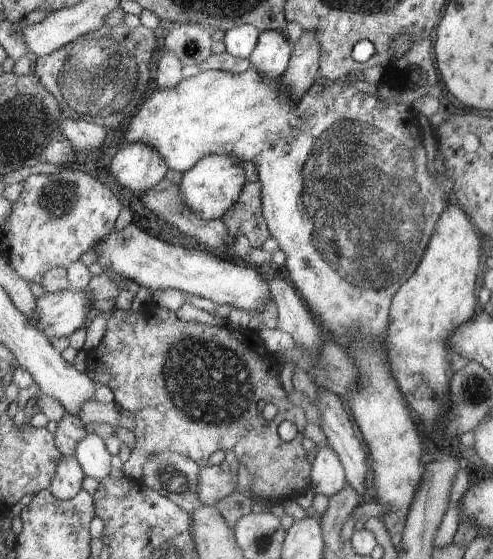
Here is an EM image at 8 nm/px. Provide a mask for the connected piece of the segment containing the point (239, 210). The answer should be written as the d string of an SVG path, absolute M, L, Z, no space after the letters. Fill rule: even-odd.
M258 180L244 185L238 202L221 219L229 234L235 238L244 235L251 248L265 248L265 241L272 237L263 216L262 185Z

